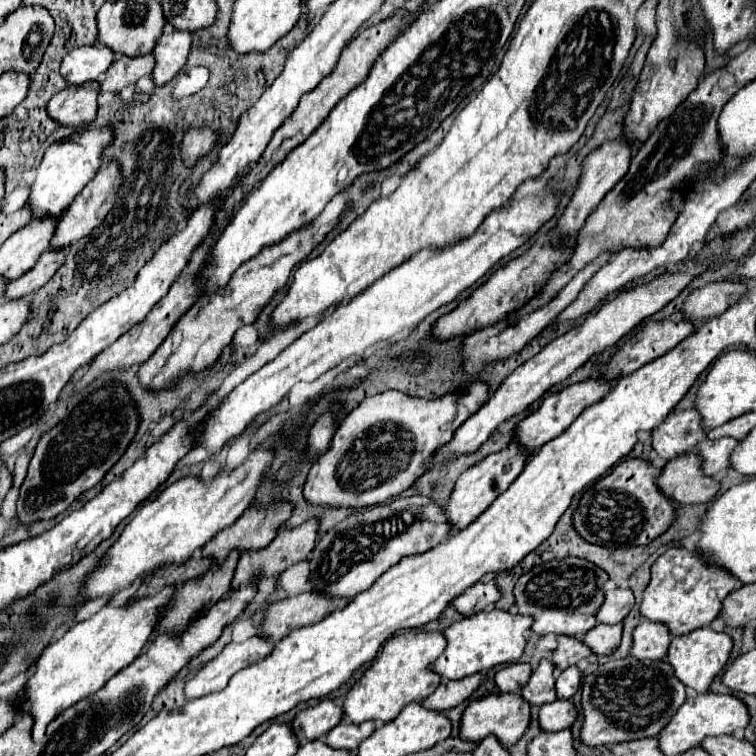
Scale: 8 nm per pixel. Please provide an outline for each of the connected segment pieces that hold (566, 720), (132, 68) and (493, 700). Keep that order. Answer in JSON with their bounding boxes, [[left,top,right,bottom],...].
[[539,700,577,732],[101,56,153,92],[461,694,529,748]]

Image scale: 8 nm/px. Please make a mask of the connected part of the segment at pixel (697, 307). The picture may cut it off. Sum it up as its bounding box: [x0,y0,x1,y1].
[681,280,747,320]

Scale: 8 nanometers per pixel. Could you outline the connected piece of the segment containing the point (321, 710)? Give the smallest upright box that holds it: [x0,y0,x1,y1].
[293,700,341,742]

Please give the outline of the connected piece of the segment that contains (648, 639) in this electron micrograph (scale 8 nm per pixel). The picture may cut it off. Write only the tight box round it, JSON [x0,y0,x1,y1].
[629,622,671,660]

